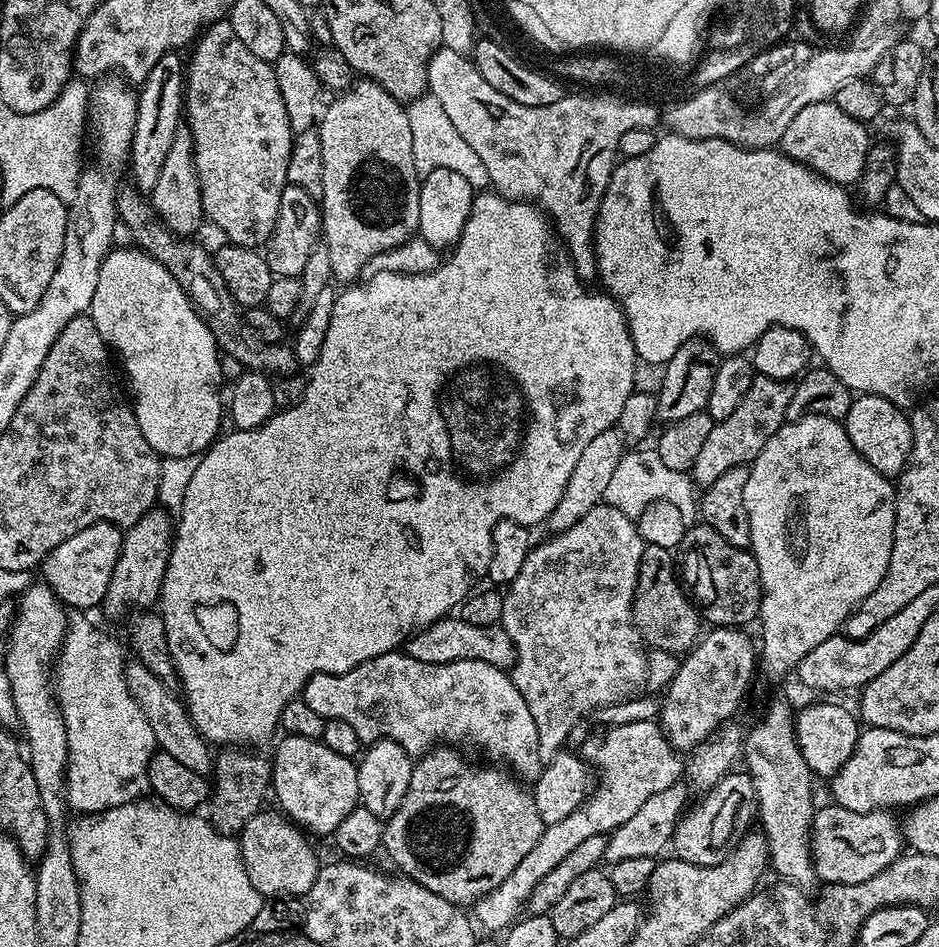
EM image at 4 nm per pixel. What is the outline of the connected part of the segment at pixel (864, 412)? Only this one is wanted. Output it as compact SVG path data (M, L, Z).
M860 394L853 399L842 423L850 442L854 442L854 450L858 450L858 454L862 454L862 458L866 458L866 462L883 476L899 477L908 467L912 455L912 422L901 405L881 396Z

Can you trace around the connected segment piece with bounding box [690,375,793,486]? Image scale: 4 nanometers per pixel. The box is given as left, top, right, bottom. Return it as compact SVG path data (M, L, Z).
M757 375L750 390L746 390L746 398L742 398L742 403L734 409L734 414L730 414L730 418L713 423L702 451L692 467L691 479L697 485L707 486L718 482L718 478L722 478L726 470L734 470L734 466L751 465L762 446L766 446L772 435L786 423L792 389L793 385L787 380Z

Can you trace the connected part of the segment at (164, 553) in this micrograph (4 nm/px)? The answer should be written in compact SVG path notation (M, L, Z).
M154 506L146 514L142 514L142 518L138 518L134 526L126 529L118 566L114 566L110 586L104 595L103 611L108 611L112 616L120 616L123 612L151 609L159 601L173 539L173 517L160 506Z

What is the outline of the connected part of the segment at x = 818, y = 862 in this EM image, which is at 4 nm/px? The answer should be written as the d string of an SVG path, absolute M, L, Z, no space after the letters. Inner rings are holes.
M828 802L825 808L824 805L817 807L812 820L812 861L817 877L825 885L861 884L886 870L886 866L899 858L906 844L901 821L892 816L895 815L888 810L846 810L835 802Z

